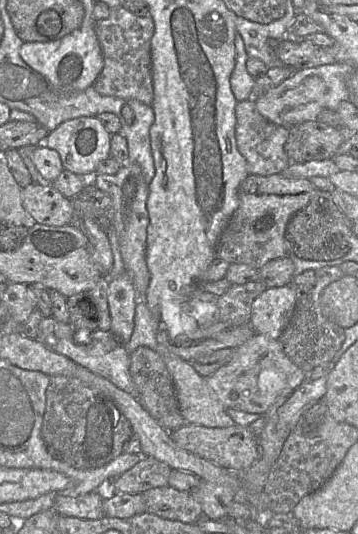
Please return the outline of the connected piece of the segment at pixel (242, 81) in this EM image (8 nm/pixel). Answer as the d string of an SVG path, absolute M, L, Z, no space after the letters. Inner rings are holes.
M237 32L235 37L236 59L234 70L230 77L230 86L237 102L253 98L255 77L250 75L246 68L249 58L244 41Z

